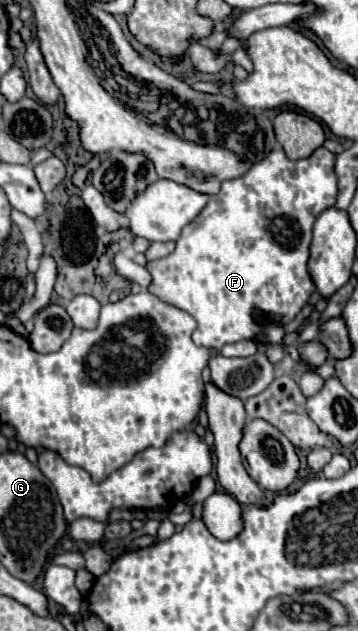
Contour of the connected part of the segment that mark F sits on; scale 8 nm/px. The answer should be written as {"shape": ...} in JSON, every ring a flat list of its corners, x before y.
{"shape":[[281,147,273,149,263,161,259,161,257,165,253,165,243,177,239,179,233,179,233,181,225,181,225,185,221,185,221,191,217,195,211,195,205,209,197,215,197,219,193,223,189,223,181,237,177,239,177,247,175,251,165,257,165,259,159,259,159,261,149,261,147,265,147,271,153,275,153,283,149,287,149,291,153,295,157,295,159,299,163,299,165,303,171,303,187,313,193,315,193,319,197,321,197,329,193,333,193,341,197,345,203,345,203,347,209,347,209,349,221,349,223,345,227,343,237,343,237,341,243,341,243,339,253,339,263,327,261,327,261,319,255,319,253,317,253,309,261,309,263,313,275,313,275,315,283,315,283,323,291,321,309,301,309,295,315,291,315,285,307,273,307,259,309,259,309,243,311,243,311,227,317,219,319,213,323,213,325,209,333,207,335,205,335,199,337,199,337,175,333,171,333,165,335,165,335,155,331,151,327,151,325,147,319,147,313,151,313,155,309,155,307,159,299,159,299,161,291,161,287,159,285,151]]}

